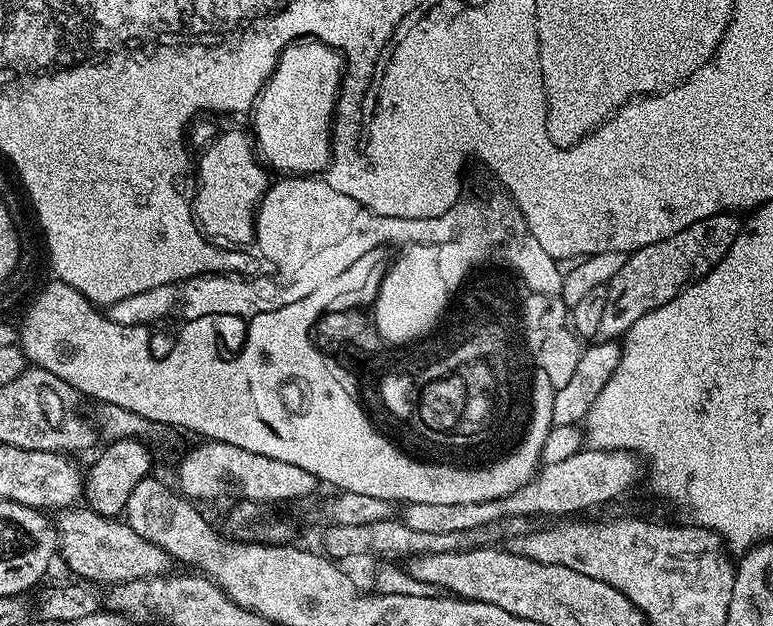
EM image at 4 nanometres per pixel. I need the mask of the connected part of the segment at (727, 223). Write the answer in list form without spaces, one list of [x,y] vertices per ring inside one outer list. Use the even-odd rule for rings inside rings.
[[[719,212],[686,226],[686,230],[678,230],[678,234],[670,234],[670,238],[662,238],[662,242],[642,246],[631,253],[622,270],[618,270],[607,285],[609,298],[596,336],[600,340],[619,341],[638,318],[650,314],[650,310],[658,310],[658,306],[666,306],[666,302],[673,300],[683,288],[706,278],[706,274],[726,258],[726,250],[734,246],[734,238],[738,238],[741,227],[739,215]]]

